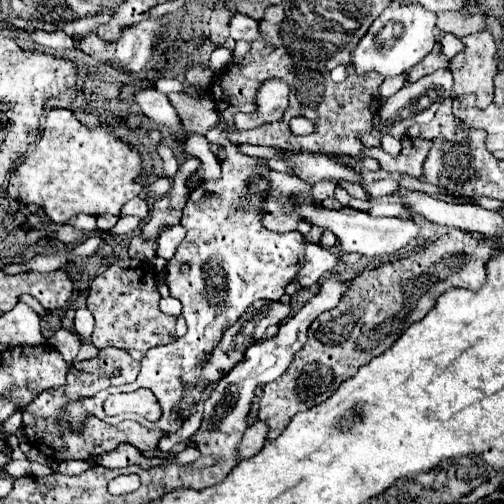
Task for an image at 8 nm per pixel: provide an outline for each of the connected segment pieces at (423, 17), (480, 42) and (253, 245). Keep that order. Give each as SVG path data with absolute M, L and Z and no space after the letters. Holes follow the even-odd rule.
M390 4L370 26L370 30L362 36L362 40L356 44L356 48L350 54L350 64L354 66L354 72L358 76L364 76L368 72L378 72L384 78L398 76L402 72L408 72L412 66L416 66L426 54L432 52L436 38L436 14L420 8L418 4Z
M468 34L460 38L464 44L464 50L458 52L448 68L454 78L454 86L450 96L462 96L462 94L474 94L476 96L476 108L486 108L492 104L494 96L494 76L496 76L496 44L492 34Z
M222 122L214 130L206 134L208 142L218 142L222 150L216 154L222 176L220 180L208 180L198 184L192 190L184 216L180 224L188 230L186 238L178 246L176 254L166 264L166 284L170 288L170 296L182 302L182 316L186 320L188 332L166 344L150 348L142 358L142 370L132 384L110 386L98 392L92 398L78 398L64 406L64 414L56 416L60 424L68 424L72 432L82 432L82 414L96 416L108 424L123 421L123 414L108 416L102 406L110 394L116 392L132 392L138 388L150 388L152 394L158 396L158 404L162 408L162 416L158 422L148 422L141 418L138 423L146 428L162 428L164 432L174 432L182 426L182 420L176 416L176 404L180 400L180 388L184 384L192 384L196 376L200 376L200 364L208 352L218 344L224 328L234 324L248 306L256 300L280 300L288 282L294 280L296 272L304 264L304 236L302 234L276 234L266 230L260 220L258 208L264 200L264 188L256 188L252 184L254 176L266 174L268 166L260 164L258 158L250 158L238 152L238 146L228 142L226 128ZM188 264L190 272L182 274L180 268Z

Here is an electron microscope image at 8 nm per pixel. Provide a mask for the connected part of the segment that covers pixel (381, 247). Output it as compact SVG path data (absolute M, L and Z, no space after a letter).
M294 192L288 198L288 214L298 214L304 222L332 230L344 252L356 252L362 256L382 256L382 254L394 254L398 250L402 250L412 238L416 238L420 234L420 224L416 220L402 220L402 218L374 218L366 212L358 212L352 208L340 208L340 210L328 210L322 206L322 202L316 202L314 198L310 198L308 194L302 192Z

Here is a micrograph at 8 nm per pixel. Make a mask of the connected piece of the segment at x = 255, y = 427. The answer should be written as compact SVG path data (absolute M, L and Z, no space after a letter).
M256 420L248 432L244 432L244 440L240 444L240 458L248 458L248 456L254 456L262 450L264 442L266 442L266 434L268 434L268 426L266 422L262 420Z

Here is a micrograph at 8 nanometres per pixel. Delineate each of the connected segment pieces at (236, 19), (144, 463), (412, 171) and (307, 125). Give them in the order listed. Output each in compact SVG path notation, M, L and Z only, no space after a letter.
M236 14L236 16L232 16L232 22L230 22L230 36L234 40L252 42L252 40L256 40L260 36L258 22L256 20L250 20L248 16Z
M126 442L118 444L116 450L94 458L94 462L98 462L100 466L106 466L106 468L124 468L124 466L130 466L130 464L138 464L142 468L152 468L152 466L164 464L162 458L158 458L158 456L154 456L154 458L142 456L132 444L126 444Z
M404 138L404 146L400 156L390 156L382 148L370 148L366 150L368 156L374 156L380 162L380 168L386 172L402 172L408 176L422 176L422 164L426 160L426 154L430 150L430 142L424 140L410 140Z
M292 118L292 122L290 122L290 130L292 130L292 134L296 134L296 136L308 134L308 132L312 132L312 128L314 128L312 120L304 120L304 118Z

